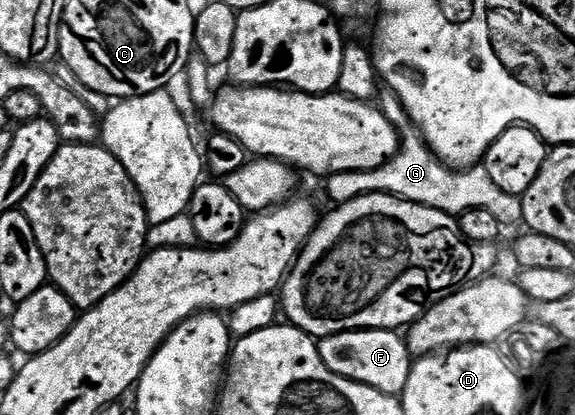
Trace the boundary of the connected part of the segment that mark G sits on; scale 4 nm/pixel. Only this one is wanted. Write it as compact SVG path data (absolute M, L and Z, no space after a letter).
M384 89L379 92L378 106L386 121L390 121L390 125L396 127L400 136L400 148L393 159L388 159L373 171L354 171L327 176L328 195L333 199L331 201L333 204L339 205L350 201L354 193L379 193L393 195L411 203L421 203L427 207L436 207L457 217L477 207L486 213L491 213L504 229L516 226L519 228L523 224L523 198L498 189L498 185L490 181L490 173L486 173L483 165L467 169L453 169L445 165L428 148L428 142L420 136L420 130L410 121L402 101L398 101L398 97L392 91Z

